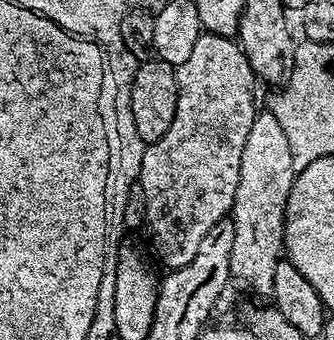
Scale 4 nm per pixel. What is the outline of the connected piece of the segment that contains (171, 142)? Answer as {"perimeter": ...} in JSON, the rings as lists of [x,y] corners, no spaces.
{"perimeter":[[[202,32],[198,36],[191,56],[176,67],[177,103],[175,120],[171,128],[158,142],[146,145],[143,156],[143,168],[139,185],[145,197],[145,226],[156,257],[169,270],[178,270],[199,252],[203,236],[219,224],[233,209],[235,188],[239,188],[239,164],[243,160],[243,144],[247,144],[247,132],[251,132],[253,118],[259,112],[259,106],[253,99],[255,75],[247,56],[232,37]]]}

